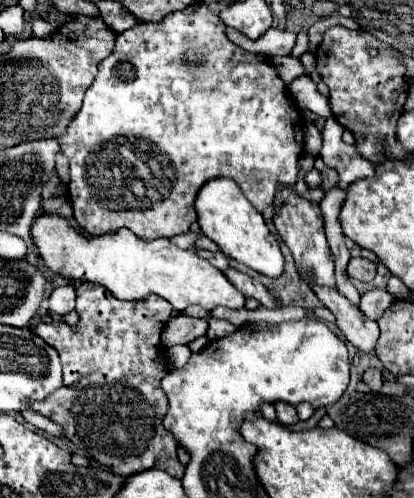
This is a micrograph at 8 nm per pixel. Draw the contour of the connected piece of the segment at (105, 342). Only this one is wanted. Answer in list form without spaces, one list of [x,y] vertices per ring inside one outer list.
[[[93,282],[77,286],[79,324],[69,328],[61,322],[39,322],[35,334],[51,344],[63,364],[63,386],[43,402],[33,402],[33,410],[51,418],[65,430],[83,454],[109,466],[127,478],[143,470],[161,468],[175,478],[183,478],[185,466],[177,458],[177,440],[163,428],[167,398],[159,386],[167,374],[161,366],[161,332],[173,314],[173,306],[157,296],[145,300],[117,300],[107,288]]]

